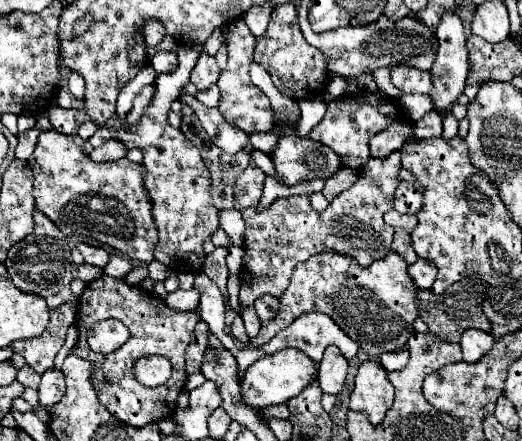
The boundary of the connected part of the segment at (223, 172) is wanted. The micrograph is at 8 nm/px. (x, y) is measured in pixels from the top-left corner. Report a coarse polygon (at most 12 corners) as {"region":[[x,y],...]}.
{"region":[[196,116],[180,130],[200,150],[218,210],[234,208],[234,180],[248,154],[226,154],[210,142]]}

